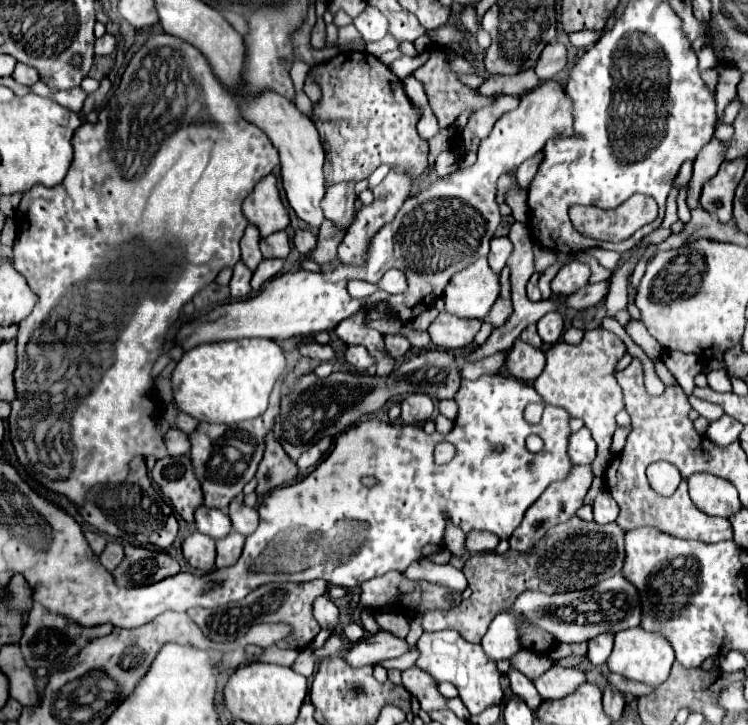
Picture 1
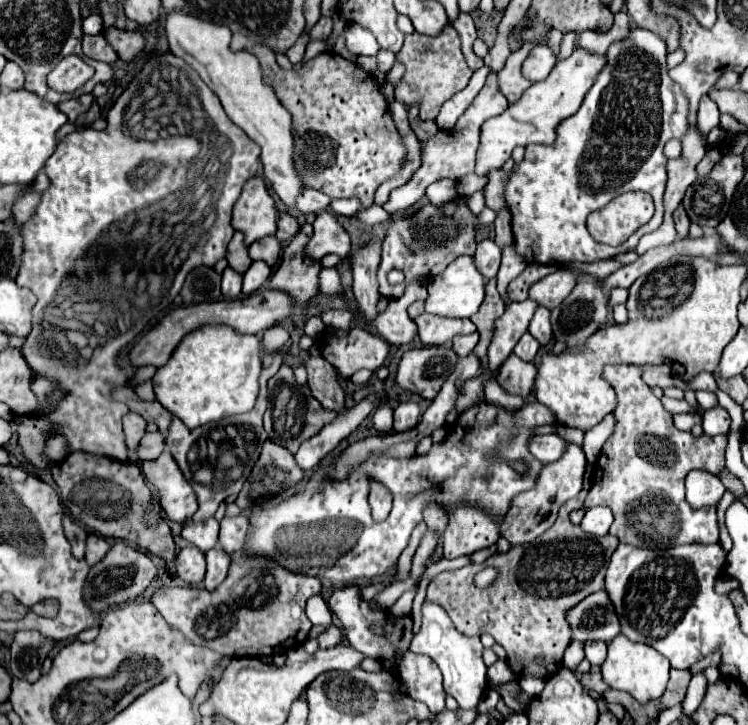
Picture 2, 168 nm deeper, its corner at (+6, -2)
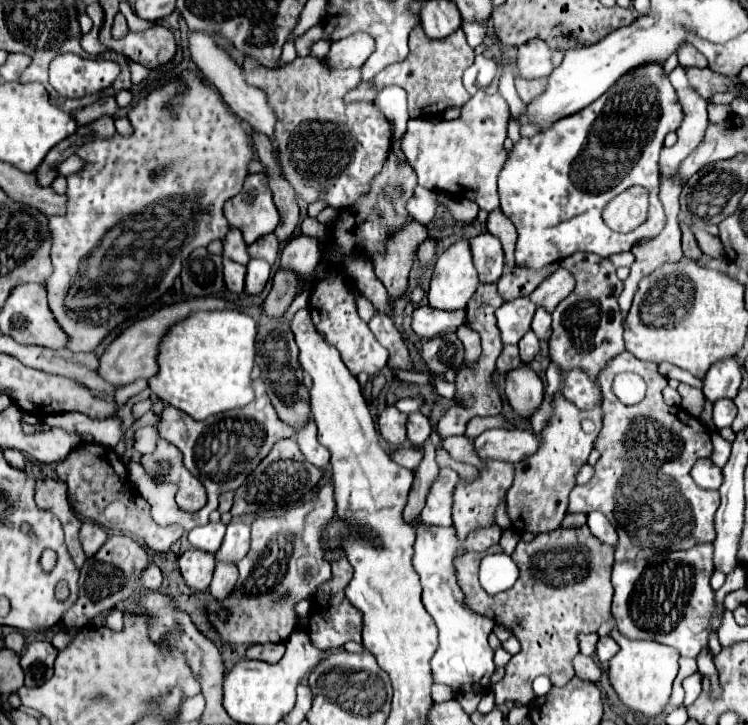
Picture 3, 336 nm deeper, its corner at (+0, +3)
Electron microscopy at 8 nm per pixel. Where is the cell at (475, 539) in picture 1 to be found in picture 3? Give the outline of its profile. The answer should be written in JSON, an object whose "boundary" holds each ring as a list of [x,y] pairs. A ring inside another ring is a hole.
{"boundary":[[[487,462],[487,468],[481,470],[481,478],[475,482],[465,482],[461,480],[455,492],[455,504],[453,504],[453,524],[459,532],[461,538],[465,538],[471,528],[477,526],[489,526],[493,522],[493,514],[495,508],[499,506],[499,502],[505,498],[507,488],[513,482],[513,466],[505,464],[505,462]]]}

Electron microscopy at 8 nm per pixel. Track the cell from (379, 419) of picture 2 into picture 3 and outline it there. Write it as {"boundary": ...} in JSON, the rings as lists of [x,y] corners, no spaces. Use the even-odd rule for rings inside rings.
{"boundary":[[[387,406],[379,416],[379,434],[387,444],[403,446],[407,442],[405,426],[407,426],[407,414],[399,412],[395,406]]]}

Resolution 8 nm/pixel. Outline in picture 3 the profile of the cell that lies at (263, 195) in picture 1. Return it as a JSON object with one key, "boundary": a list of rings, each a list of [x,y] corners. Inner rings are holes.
{"boundary":[[[249,174],[243,190],[225,202],[223,210],[229,226],[243,232],[245,244],[253,244],[259,236],[271,234],[279,224],[279,212],[273,204],[265,174]]]}

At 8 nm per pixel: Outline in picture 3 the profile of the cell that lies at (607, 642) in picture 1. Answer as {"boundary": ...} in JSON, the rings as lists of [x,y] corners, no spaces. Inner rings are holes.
{"boundary":[[[605,636],[605,638],[599,638],[599,642],[597,642],[597,660],[601,662],[601,664],[607,664],[615,654],[619,652],[619,646],[617,646],[617,642],[613,640],[613,638],[609,638],[609,636]]]}

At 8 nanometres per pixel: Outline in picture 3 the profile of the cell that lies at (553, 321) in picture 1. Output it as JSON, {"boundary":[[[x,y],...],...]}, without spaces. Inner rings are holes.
{"boundary":[[[537,308],[531,322],[531,330],[537,334],[539,340],[547,340],[551,336],[551,314],[543,308]]]}

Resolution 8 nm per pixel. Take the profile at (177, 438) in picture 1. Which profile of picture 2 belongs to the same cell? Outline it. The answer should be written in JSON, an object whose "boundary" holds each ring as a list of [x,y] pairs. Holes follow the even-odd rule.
{"boundary":[[[145,433],[145,437],[139,443],[139,459],[155,459],[165,451],[165,437],[157,433]]]}

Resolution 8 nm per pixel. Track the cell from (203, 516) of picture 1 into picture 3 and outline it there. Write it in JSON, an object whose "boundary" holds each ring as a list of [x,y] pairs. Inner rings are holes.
{"boundary":[[[209,522],[207,526],[193,528],[193,530],[189,532],[189,542],[191,542],[195,548],[203,550],[203,552],[215,554],[215,552],[219,550],[221,542],[223,542],[223,536],[225,536],[225,524],[221,524],[221,522],[217,522],[217,524]]]}

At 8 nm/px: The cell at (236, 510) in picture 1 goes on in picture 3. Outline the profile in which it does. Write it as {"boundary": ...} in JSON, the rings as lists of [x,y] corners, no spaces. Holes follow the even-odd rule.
{"boundary":[[[233,520],[227,524],[227,534],[215,560],[235,564],[249,552],[249,524],[245,520]]]}

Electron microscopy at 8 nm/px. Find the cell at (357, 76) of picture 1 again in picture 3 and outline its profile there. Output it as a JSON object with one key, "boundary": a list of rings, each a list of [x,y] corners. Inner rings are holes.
{"boundary":[[[313,56],[295,58],[277,70],[261,68],[255,58],[245,58],[245,80],[267,94],[267,102],[277,116],[275,138],[279,164],[283,176],[295,188],[297,196],[305,202],[323,200],[333,208],[347,208],[353,204],[353,200],[357,200],[369,188],[369,180],[381,170],[381,164],[385,162],[385,156],[391,148],[391,128],[373,102],[343,102],[343,96],[361,82],[361,72],[353,68],[327,70],[323,60]]]}

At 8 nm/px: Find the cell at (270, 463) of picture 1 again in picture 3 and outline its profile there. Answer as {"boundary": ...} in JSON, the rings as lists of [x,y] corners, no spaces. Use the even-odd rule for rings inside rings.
{"boundary":[[[287,438],[279,440],[269,456],[247,476],[245,484],[241,484],[235,490],[235,502],[231,508],[233,516],[243,516],[243,514],[275,514],[279,510],[289,508],[291,504],[303,500],[307,494],[311,494],[319,480],[323,478],[323,470],[317,466],[309,464],[305,456],[299,452],[297,442]]]}

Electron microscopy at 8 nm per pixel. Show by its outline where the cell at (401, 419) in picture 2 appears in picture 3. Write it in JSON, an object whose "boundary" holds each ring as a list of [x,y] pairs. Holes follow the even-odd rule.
{"boundary":[[[415,412],[415,414],[409,416],[407,438],[409,438],[409,444],[411,446],[417,446],[417,448],[423,446],[431,432],[433,432],[433,428],[431,428],[431,422],[429,422],[427,416],[423,416],[421,412]]]}

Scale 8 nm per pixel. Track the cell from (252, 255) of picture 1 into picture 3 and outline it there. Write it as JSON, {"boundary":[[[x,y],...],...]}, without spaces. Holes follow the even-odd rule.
{"boundary":[[[229,228],[229,232],[225,234],[223,242],[223,256],[229,260],[235,260],[239,264],[247,264],[249,262],[249,254],[247,254],[247,244],[243,242],[241,230],[237,228]]]}

